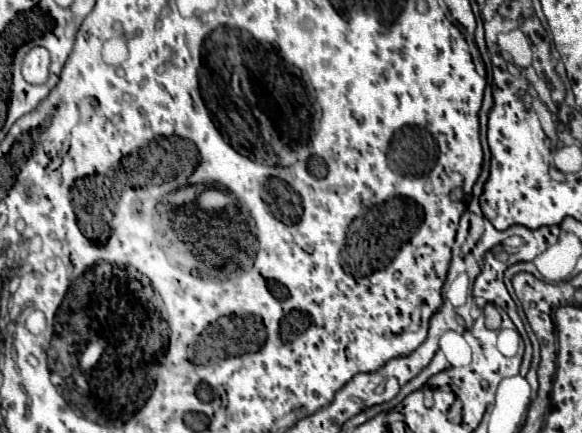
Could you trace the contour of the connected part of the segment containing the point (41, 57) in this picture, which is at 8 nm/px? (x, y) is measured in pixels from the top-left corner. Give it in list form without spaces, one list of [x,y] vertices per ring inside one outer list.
[[[35,47],[23,59],[23,77],[33,85],[41,85],[49,77],[49,53],[43,47]]]

